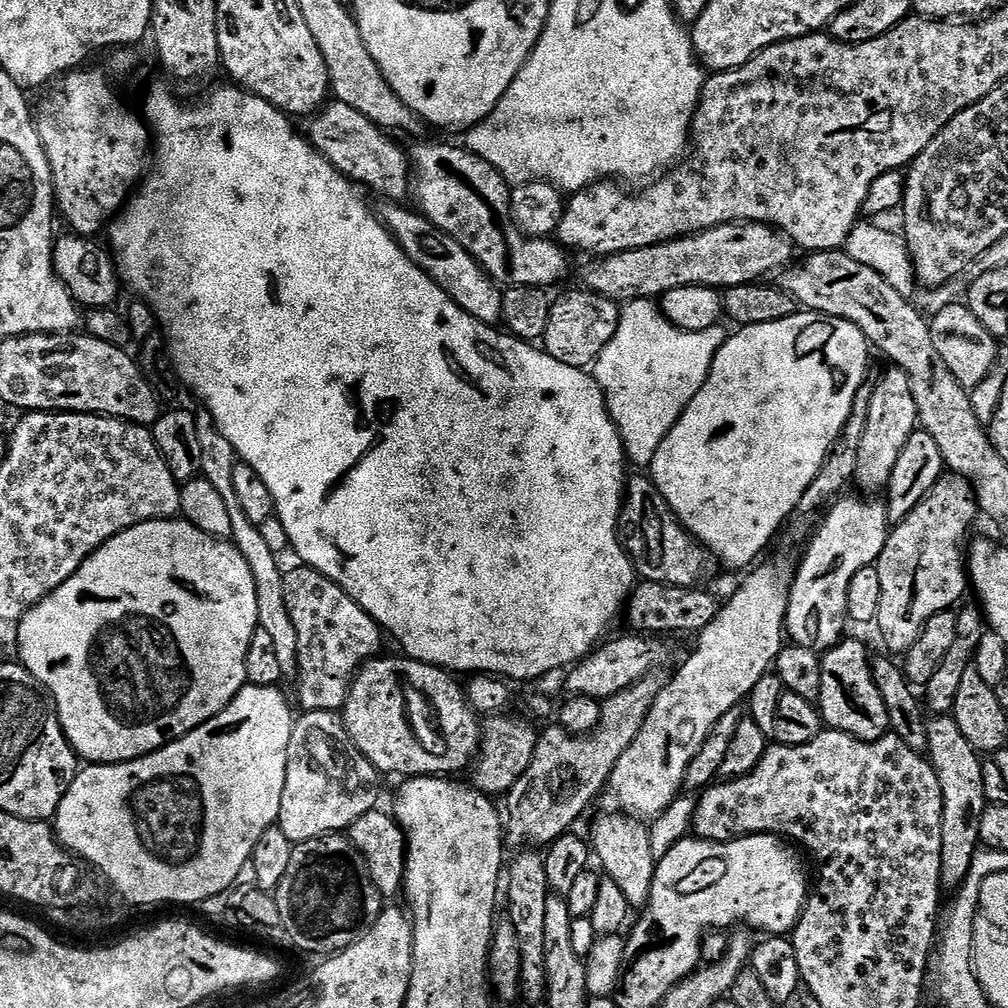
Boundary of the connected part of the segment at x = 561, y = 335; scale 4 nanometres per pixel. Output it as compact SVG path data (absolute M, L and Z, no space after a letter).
M579 291L555 297L542 348L554 358L558 358L558 362L566 362L566 366L588 370L595 365L602 350L606 350L610 338L614 338L622 308L617 301L597 292Z

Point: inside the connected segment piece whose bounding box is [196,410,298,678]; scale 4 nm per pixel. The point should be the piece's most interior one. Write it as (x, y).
(218, 458)

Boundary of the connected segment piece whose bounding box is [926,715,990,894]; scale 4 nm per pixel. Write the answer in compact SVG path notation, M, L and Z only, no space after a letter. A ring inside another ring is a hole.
M933 715L928 722L927 759L938 774L938 786L942 786L942 874L940 887L945 893L955 894L966 882L970 866L974 866L976 853L981 851L980 831L982 814L990 807L984 785L984 762L981 753L966 742L958 722L951 715Z

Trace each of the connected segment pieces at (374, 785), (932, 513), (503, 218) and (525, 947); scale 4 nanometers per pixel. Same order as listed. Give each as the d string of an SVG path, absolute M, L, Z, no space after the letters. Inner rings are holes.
M304 712L293 723L292 737L288 747L286 762L286 790L282 790L282 806L278 827L290 838L293 845L313 840L319 836L343 833L362 814L373 811L377 807L376 799L380 796L381 773L363 752L348 737L344 718L340 712Z
M945 474L938 482L934 482L922 502L918 502L918 506L914 506L914 510L910 510L910 514L906 514L906 518L889 531L886 546L874 565L882 585L882 599L878 601L878 614L874 624L875 627L880 627L880 636L889 648L889 653L907 654L910 646L918 642L918 634L922 634L926 622L930 622L934 614L955 609L961 603L959 600L963 598L964 591L969 591L966 545L970 540L968 524L974 523L976 516L978 517L976 495L973 494L968 480L955 474Z
M416 142L413 148L410 148L410 163L414 169L414 196L420 199L418 205L419 211L427 216L430 223L438 226L446 234L450 234L450 238L454 238L458 242L462 242L462 246L467 252L477 260L482 266L482 270L486 270L486 274L491 280L495 280L501 286L534 286L535 288L551 289L551 284L556 284L568 272L568 256L569 253L555 239L552 238L533 238L525 236L520 228L516 225L516 221L512 218L512 188L510 187L504 176L494 166L490 166L490 162L486 162L481 156L475 156L473 152L469 152L467 147L460 146L455 148L452 144L420 144L424 142Z
M532 848L521 849L513 862L508 866L506 874L506 892L508 888L507 919L513 922L518 932L522 946L522 978L521 993L523 999L534 1004L540 1003L547 997L547 982L545 980L544 960L546 942L546 902L551 895L551 888L546 878L546 868L543 855Z

